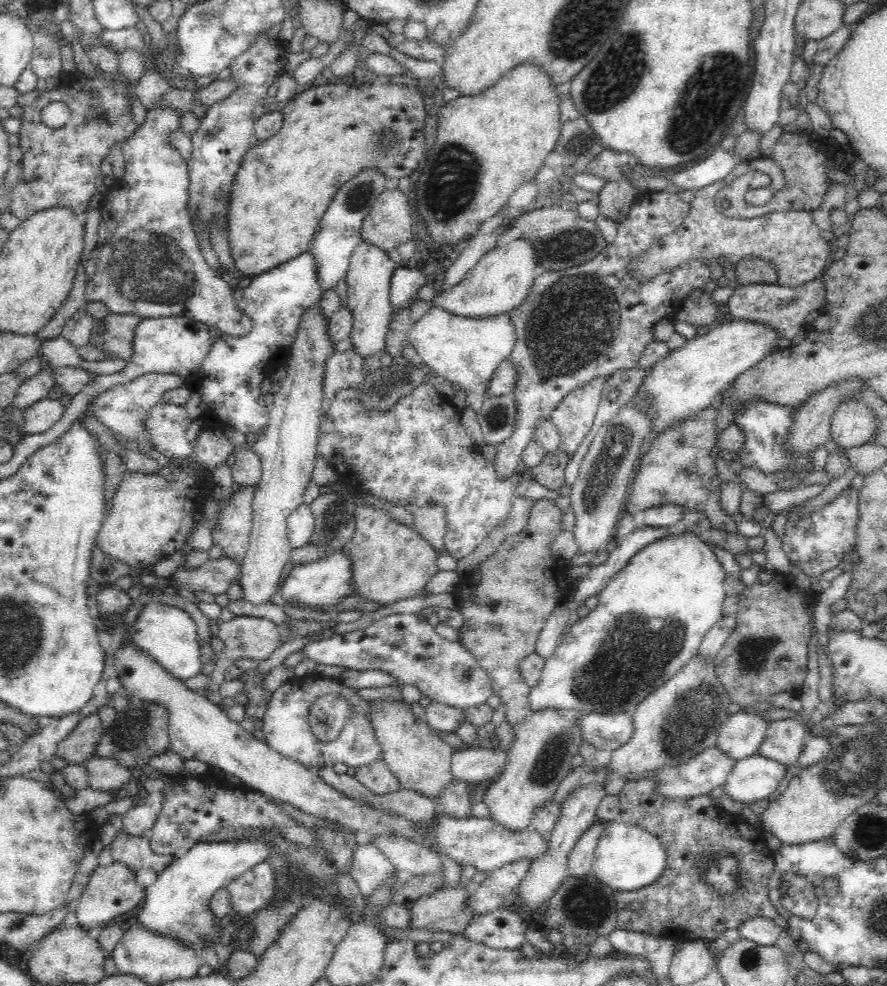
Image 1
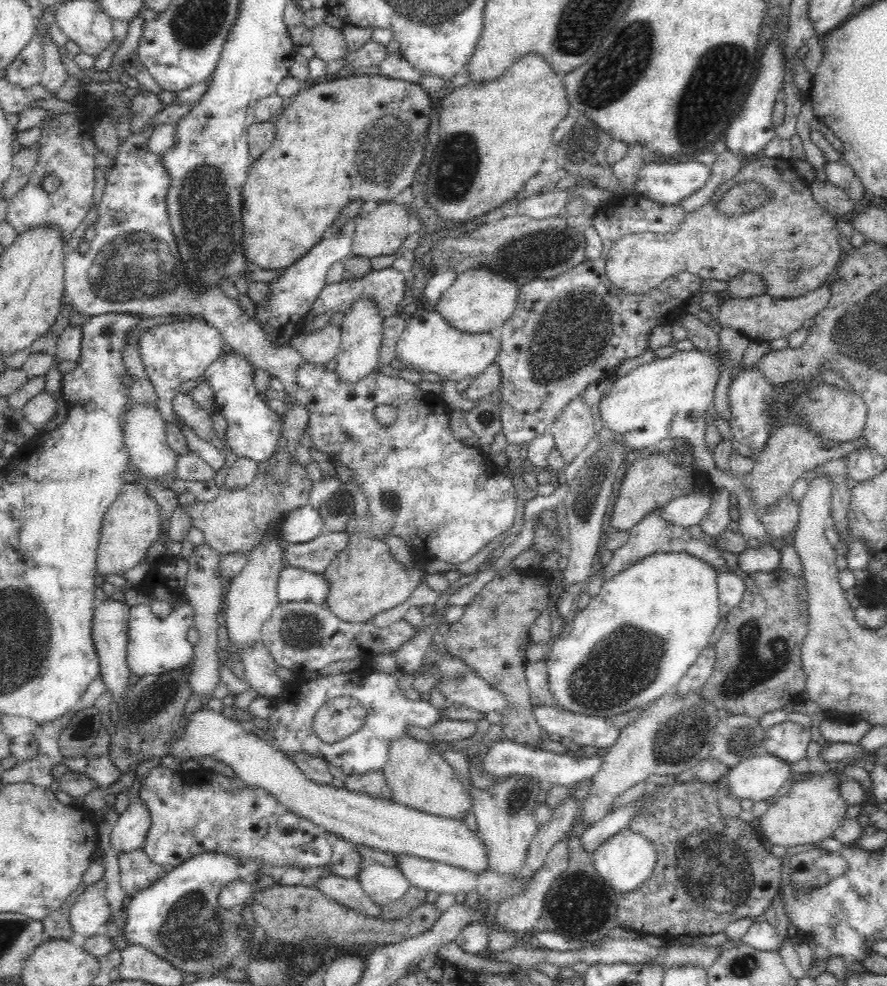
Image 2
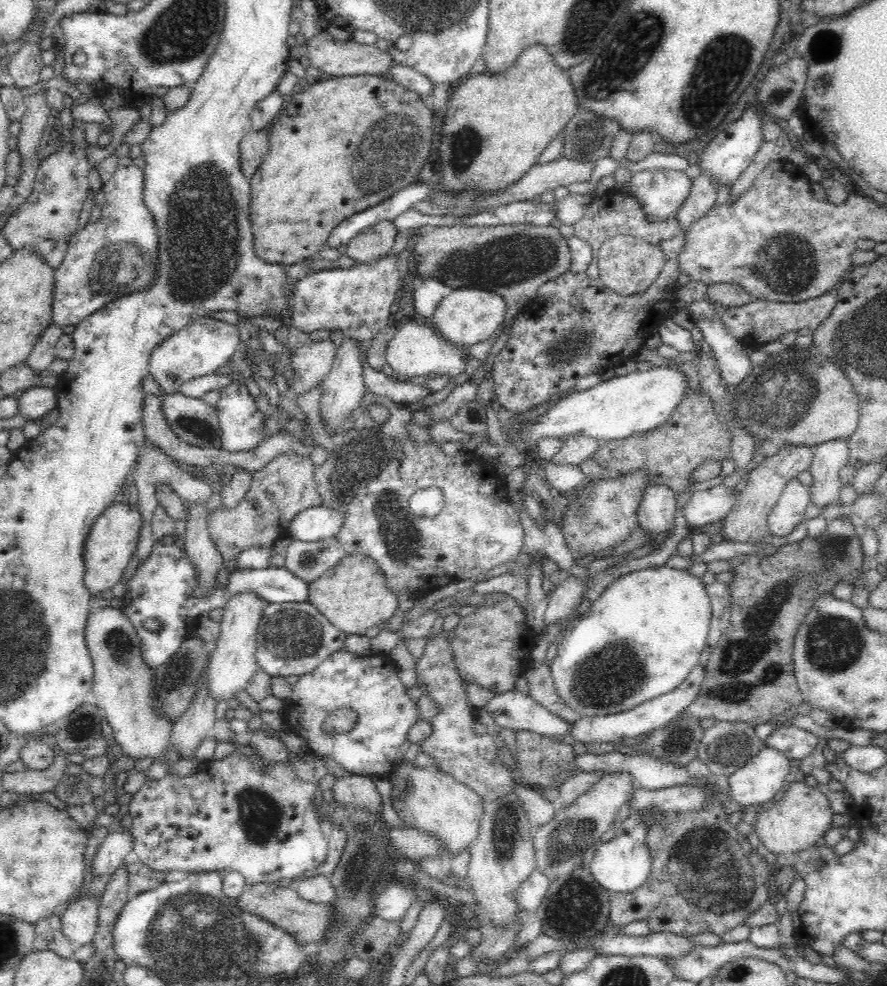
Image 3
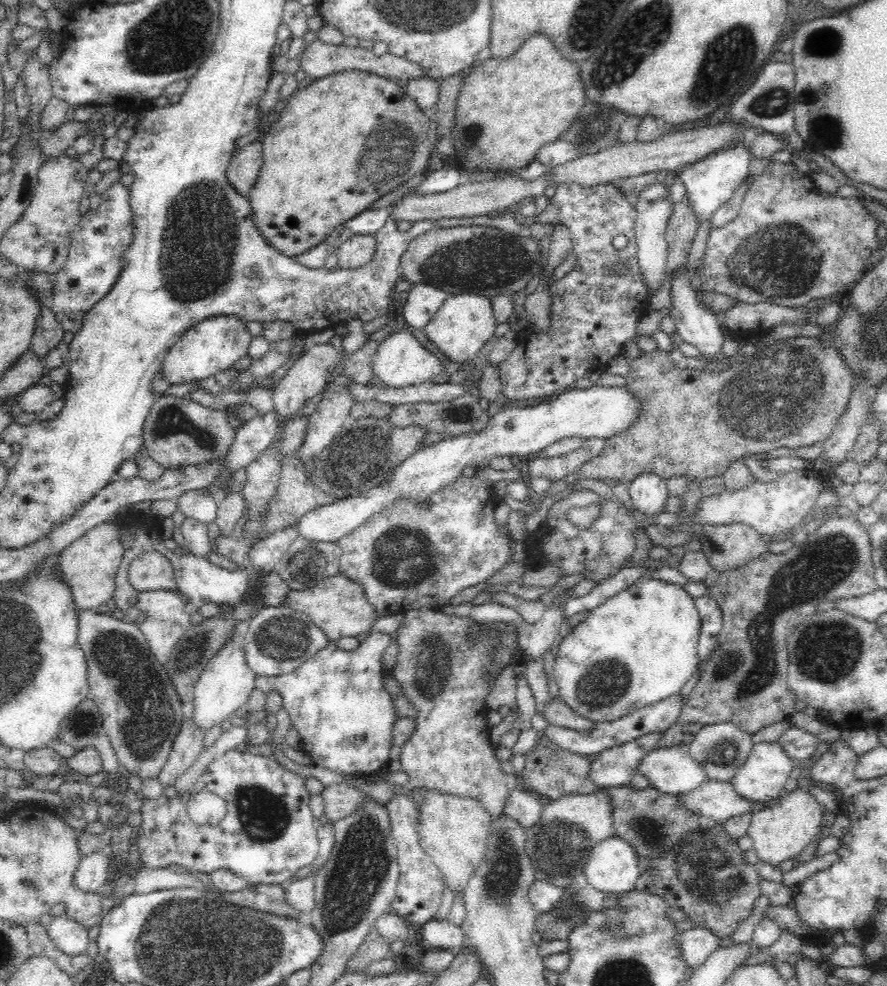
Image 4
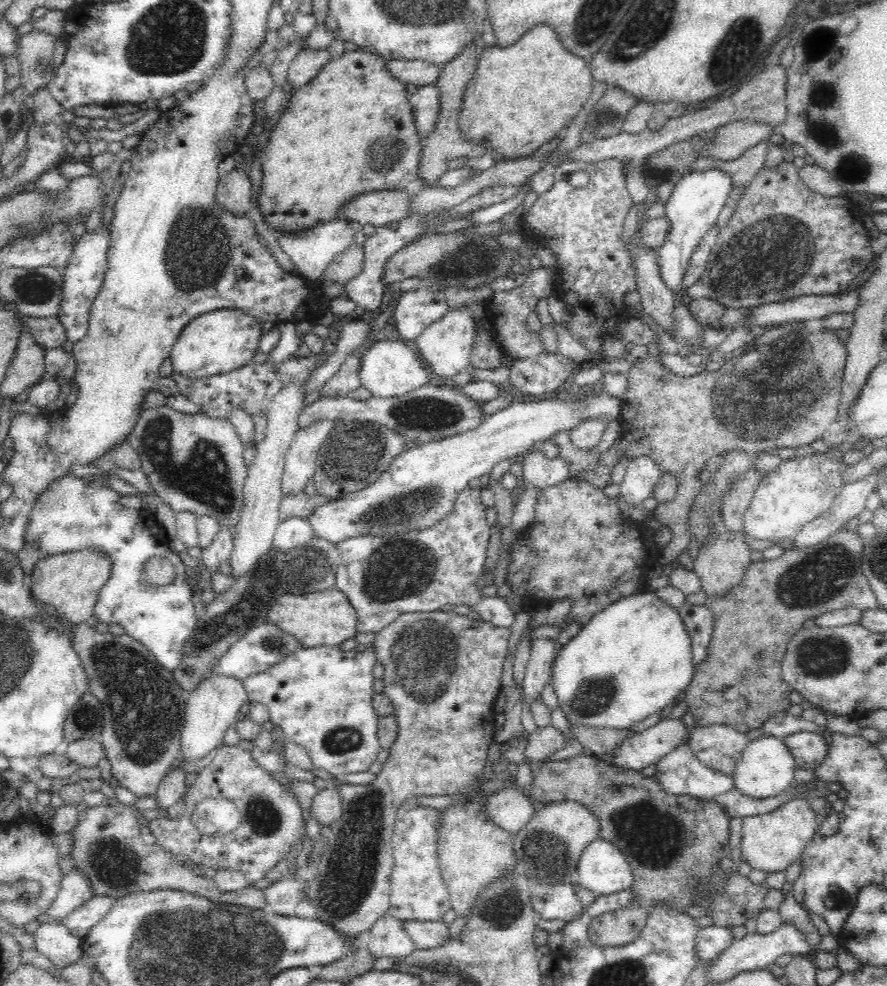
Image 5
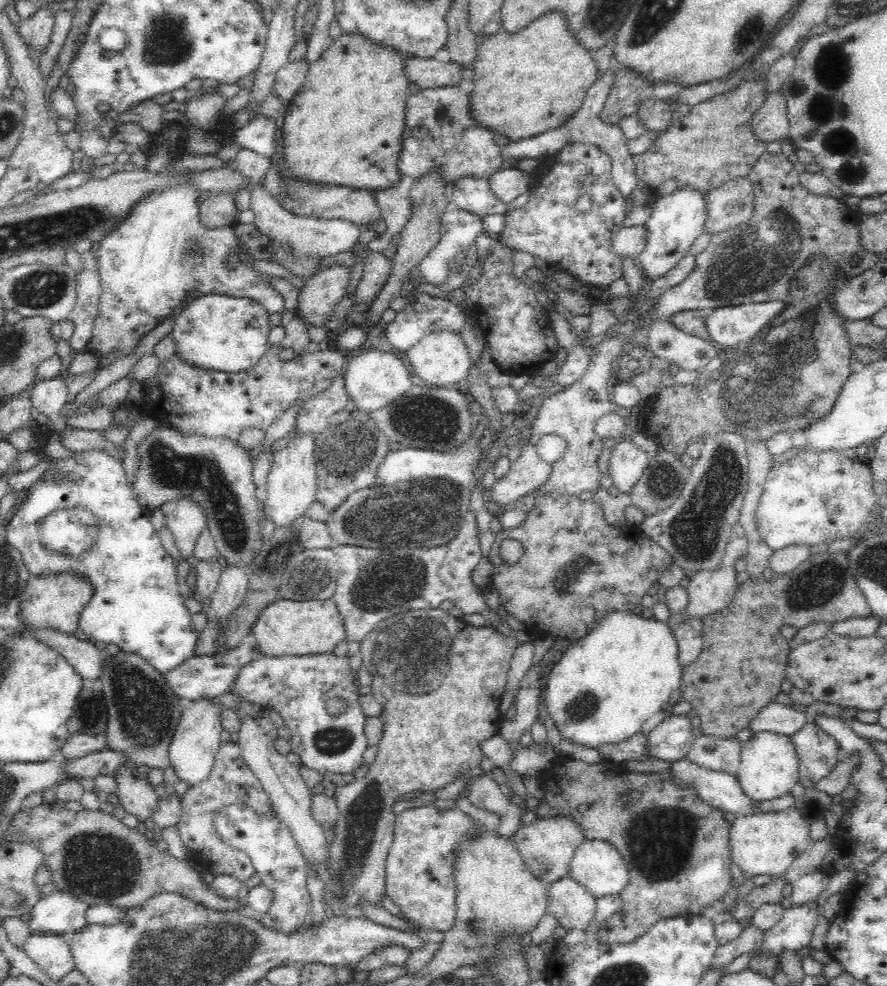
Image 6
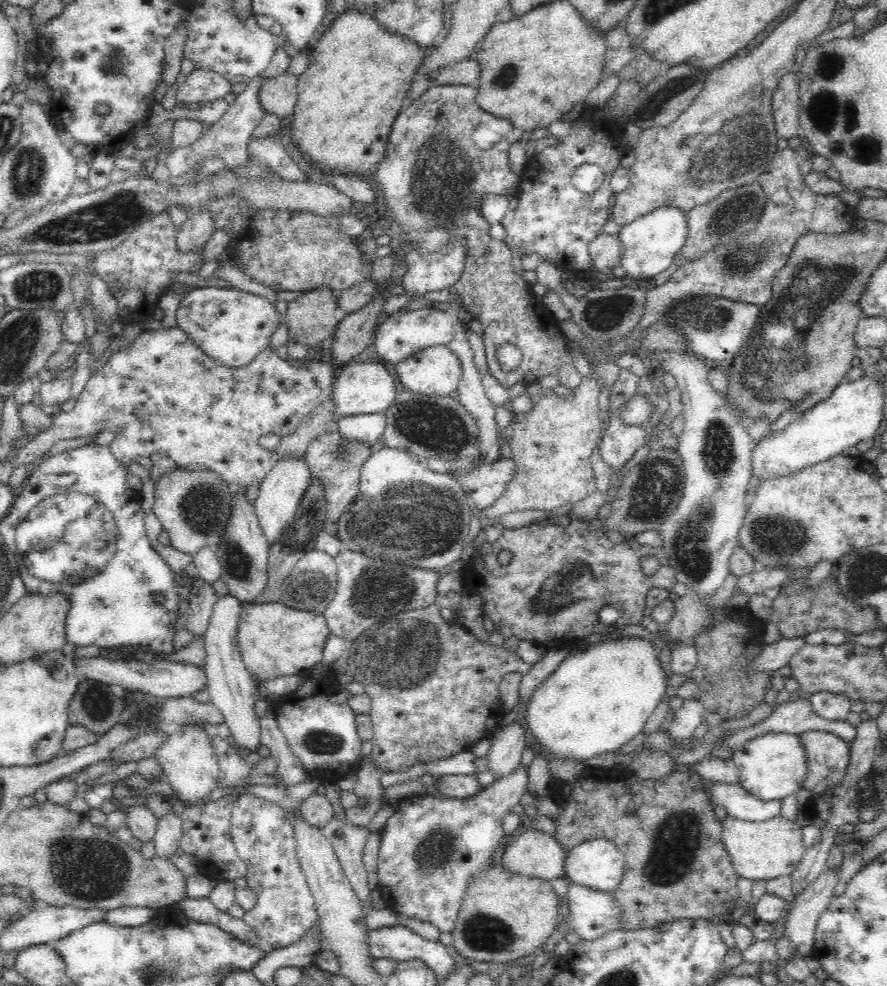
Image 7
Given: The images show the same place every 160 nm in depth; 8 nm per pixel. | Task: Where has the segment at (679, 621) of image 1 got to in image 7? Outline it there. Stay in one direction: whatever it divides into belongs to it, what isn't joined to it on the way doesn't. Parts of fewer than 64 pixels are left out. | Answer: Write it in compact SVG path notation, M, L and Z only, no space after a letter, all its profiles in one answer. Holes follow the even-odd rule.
M628 636L627 638L622 638L621 640L610 640L608 642L601 641L594 645L589 645L588 648L582 648L574 650L574 656L570 656L560 663L560 666L536 687L536 690L532 693L529 698L526 708L525 716L522 722L524 722L524 728L530 731L536 742L540 744L542 752L544 755L552 755L556 758L563 758L566 760L579 761L581 764L586 765L586 762L600 756L601 754L606 754L609 752L614 752L621 746L624 746L627 742L630 742L634 736L639 734L644 728L644 724L648 722L648 718L652 716L654 708L658 706L660 700L665 696L664 688L666 688L667 679L664 677L664 670L660 667L660 661L658 661L658 654L656 648L650 644L648 640L633 638Z

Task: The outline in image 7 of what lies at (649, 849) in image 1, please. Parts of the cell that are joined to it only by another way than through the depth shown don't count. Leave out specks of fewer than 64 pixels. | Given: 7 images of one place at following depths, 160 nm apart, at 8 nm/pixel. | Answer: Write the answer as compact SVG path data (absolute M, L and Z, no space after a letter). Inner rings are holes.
M592 838L567 852L564 869L573 884L614 892L625 872L625 854L612 842Z

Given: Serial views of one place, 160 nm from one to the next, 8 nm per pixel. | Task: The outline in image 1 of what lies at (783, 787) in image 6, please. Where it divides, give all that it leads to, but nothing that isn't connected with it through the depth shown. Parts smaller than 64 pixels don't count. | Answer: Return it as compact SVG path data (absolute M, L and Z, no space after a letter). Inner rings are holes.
M756 754L735 761L727 776L725 793L746 805L767 798L778 788L787 766L772 758Z

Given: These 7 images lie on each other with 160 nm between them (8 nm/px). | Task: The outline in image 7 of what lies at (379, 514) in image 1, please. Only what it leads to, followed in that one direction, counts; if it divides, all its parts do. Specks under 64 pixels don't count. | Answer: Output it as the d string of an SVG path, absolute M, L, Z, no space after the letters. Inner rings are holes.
M280 601L244 603L240 609L241 612L237 628L238 648L246 670L258 685L261 682L273 680L279 676L303 673L312 669L316 664L321 663L322 648L324 648L324 642L326 642L328 632L330 632L323 614L294 610Z

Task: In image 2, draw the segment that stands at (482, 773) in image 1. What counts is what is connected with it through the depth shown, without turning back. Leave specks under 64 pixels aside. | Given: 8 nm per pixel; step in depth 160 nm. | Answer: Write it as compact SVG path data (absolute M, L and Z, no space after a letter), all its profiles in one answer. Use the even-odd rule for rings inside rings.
M495 739L488 747L487 753L481 758L484 772L493 774L499 780L512 775L530 775L536 781L550 783L551 785L570 786L586 779L591 779L602 766L603 757L590 751L587 756L580 753L567 755L566 753L554 753L544 749L532 749L526 745L511 741L510 739Z

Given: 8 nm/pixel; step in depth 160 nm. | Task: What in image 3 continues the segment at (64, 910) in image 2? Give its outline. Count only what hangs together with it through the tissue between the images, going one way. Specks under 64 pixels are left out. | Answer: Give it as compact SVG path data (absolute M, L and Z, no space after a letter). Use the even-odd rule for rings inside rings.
M50 915L38 922L34 922L34 951L50 951L60 956L63 960L73 956L72 943L62 935L60 917Z

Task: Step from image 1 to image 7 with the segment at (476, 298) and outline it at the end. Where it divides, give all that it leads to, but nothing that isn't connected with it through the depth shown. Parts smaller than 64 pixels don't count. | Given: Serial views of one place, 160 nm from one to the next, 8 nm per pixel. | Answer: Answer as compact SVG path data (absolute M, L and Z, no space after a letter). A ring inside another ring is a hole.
M438 345L415 352L408 359L391 367L398 379L398 386L408 392L423 396L453 396L457 392L461 380L461 363L447 346Z

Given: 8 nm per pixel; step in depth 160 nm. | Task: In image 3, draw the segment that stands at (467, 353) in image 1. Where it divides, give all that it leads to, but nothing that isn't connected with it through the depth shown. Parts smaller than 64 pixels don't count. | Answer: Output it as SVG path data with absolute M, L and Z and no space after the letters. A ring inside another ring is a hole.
M408 321L408 324L398 328L394 339L386 348L386 364L400 376L402 380L423 380L431 373L444 375L451 379L464 372L467 362L462 360L464 348L451 344L437 331L425 324Z

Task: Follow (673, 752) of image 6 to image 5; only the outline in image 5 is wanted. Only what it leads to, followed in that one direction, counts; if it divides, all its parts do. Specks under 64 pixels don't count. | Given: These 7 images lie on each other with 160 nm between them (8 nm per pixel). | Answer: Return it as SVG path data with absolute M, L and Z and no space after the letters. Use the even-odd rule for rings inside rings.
M665 718L654 726L634 733L614 754L614 765L622 769L642 770L688 740L688 726L679 719Z

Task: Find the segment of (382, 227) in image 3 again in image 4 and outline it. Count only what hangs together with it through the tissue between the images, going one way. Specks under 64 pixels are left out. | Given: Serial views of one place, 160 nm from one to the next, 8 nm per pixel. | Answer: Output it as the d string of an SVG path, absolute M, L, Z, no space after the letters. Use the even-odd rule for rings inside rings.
M353 235L337 248L338 267L355 269L372 260L376 248L374 235Z

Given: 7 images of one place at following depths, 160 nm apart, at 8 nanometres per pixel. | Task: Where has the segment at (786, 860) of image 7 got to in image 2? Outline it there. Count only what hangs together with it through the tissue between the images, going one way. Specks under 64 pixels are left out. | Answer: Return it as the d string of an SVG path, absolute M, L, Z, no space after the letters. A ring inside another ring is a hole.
M834 767L808 780L792 781L785 790L770 801L770 808L759 820L763 837L772 845L790 848L813 847L819 841L833 837L833 833L845 820L847 806L839 794L839 782Z

